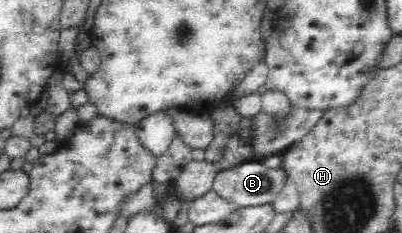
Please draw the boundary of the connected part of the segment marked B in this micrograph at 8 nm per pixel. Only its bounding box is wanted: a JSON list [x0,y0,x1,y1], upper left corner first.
[212,159,285,210]

